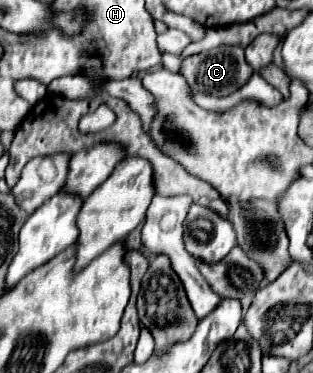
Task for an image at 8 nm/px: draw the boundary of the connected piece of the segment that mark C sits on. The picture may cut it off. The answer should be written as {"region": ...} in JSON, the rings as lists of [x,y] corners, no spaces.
{"region":[[[218,46],[214,50],[200,52],[200,54],[194,54],[186,60],[182,60],[180,74],[186,78],[186,82],[194,90],[198,90],[202,94],[226,96],[226,94],[232,94],[234,90],[242,88],[248,82],[248,78],[252,76],[252,66],[246,62],[244,50],[240,46]]]}

